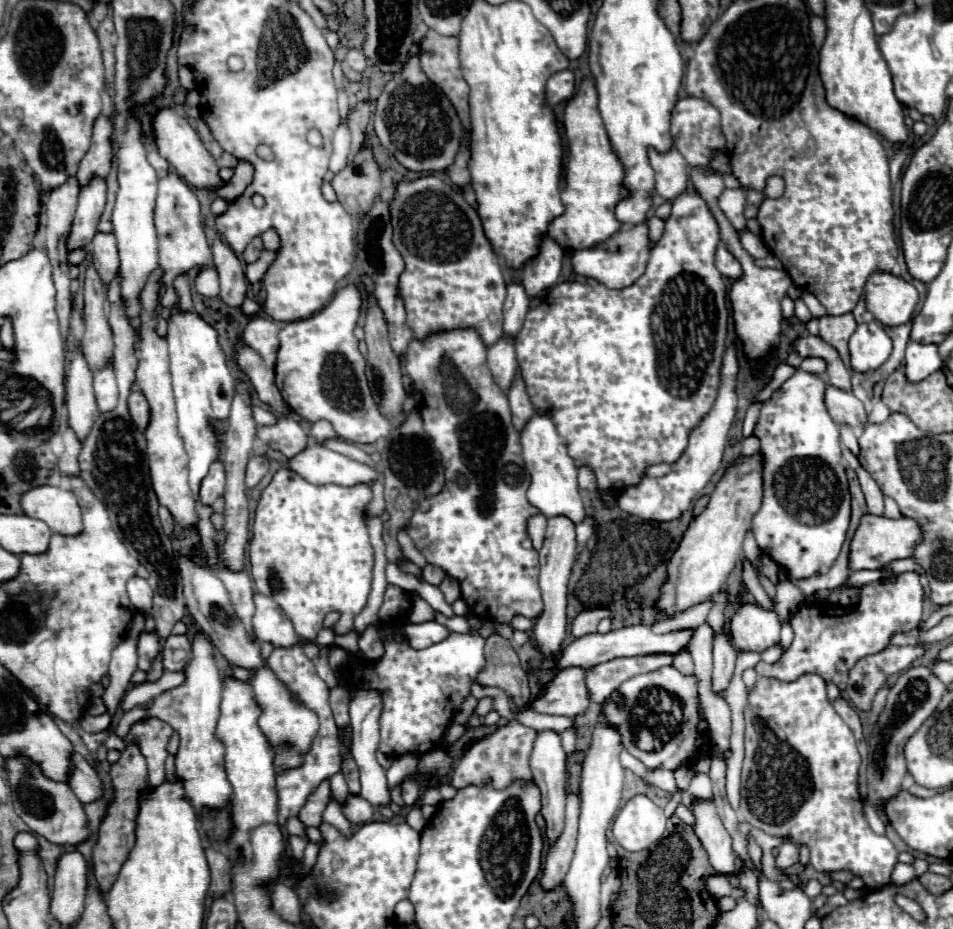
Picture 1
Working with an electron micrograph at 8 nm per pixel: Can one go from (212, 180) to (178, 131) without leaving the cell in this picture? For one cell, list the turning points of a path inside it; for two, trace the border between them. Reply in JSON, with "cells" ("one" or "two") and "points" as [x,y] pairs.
{"cells":"one","points":[[211,181],[186,154]]}

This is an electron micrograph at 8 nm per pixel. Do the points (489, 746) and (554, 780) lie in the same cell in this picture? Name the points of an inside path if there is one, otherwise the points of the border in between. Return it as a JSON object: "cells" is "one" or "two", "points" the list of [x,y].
{"cells":"two","points":[[534,782],[534,776],[529,762],[531,759],[531,754],[533,751],[535,740],[539,732]]}

